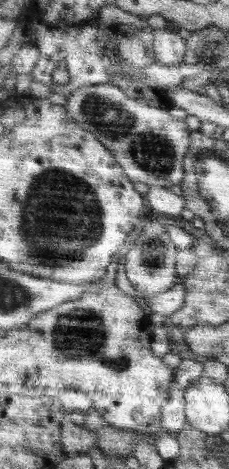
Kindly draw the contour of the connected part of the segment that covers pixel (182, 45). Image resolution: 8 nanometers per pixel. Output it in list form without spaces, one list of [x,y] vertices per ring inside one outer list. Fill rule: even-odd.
[[[156,29],[153,33],[155,56],[159,65],[181,65],[187,57],[187,40],[179,37],[177,32]]]

